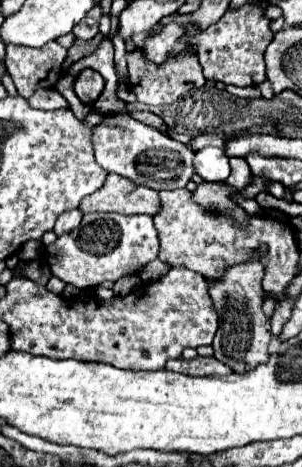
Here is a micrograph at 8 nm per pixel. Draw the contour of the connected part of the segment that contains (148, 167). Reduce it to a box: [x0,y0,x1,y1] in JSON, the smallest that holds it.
[93,115,193,191]

